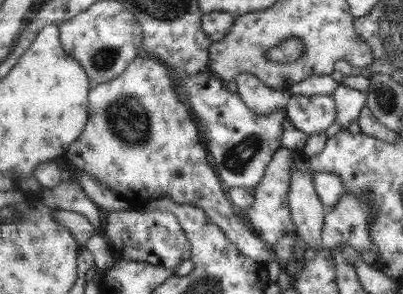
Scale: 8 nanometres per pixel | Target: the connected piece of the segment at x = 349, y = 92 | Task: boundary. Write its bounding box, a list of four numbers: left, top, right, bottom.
[332,83,366,129]

